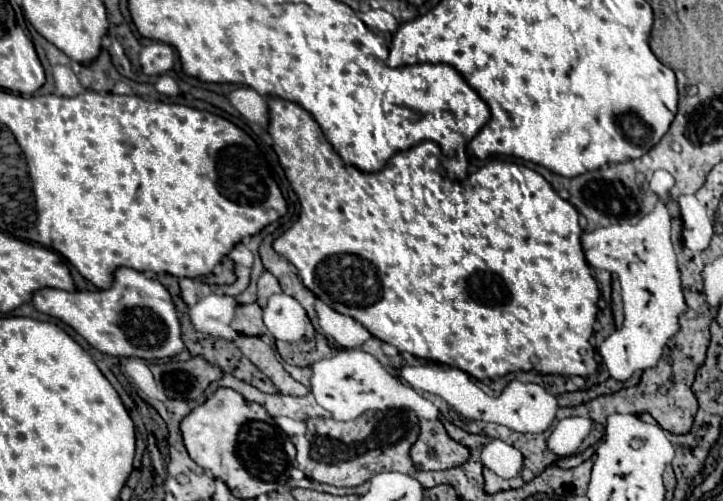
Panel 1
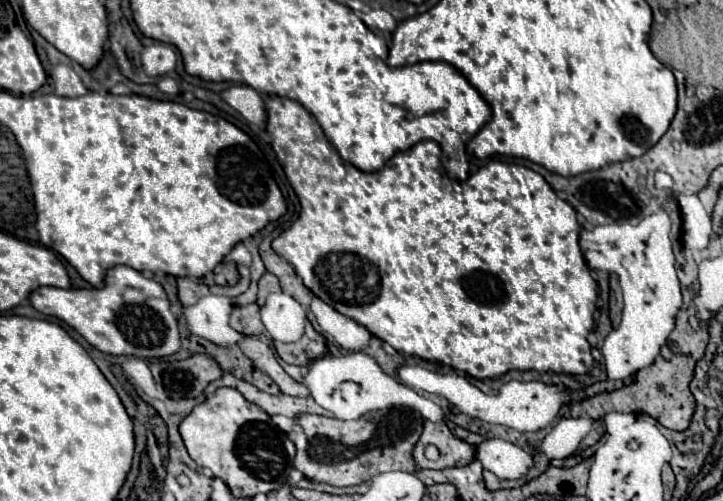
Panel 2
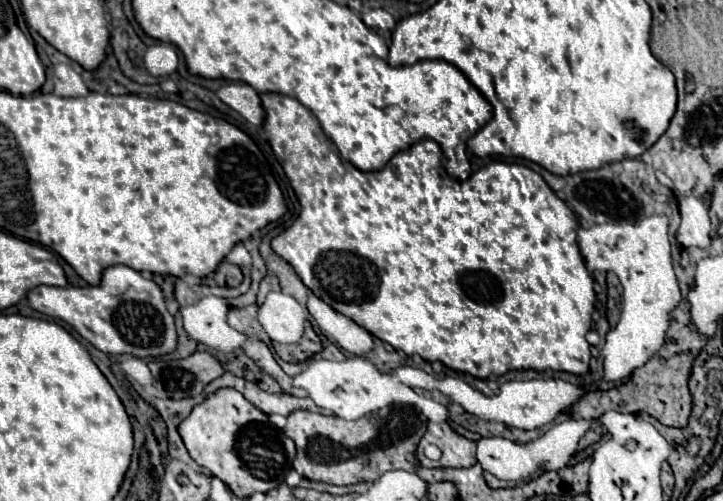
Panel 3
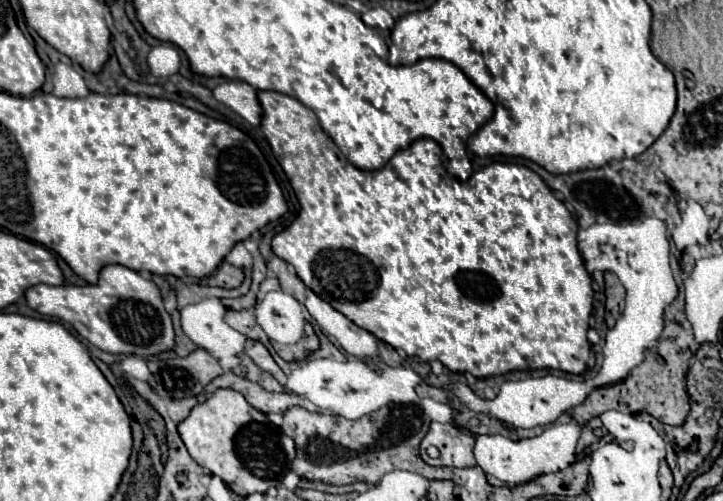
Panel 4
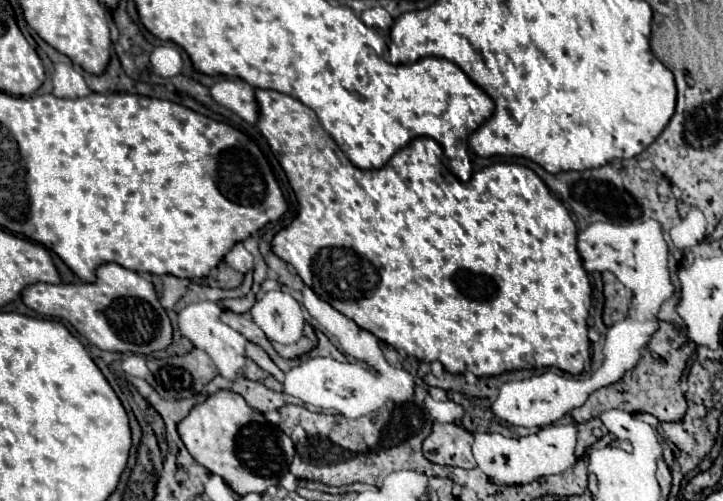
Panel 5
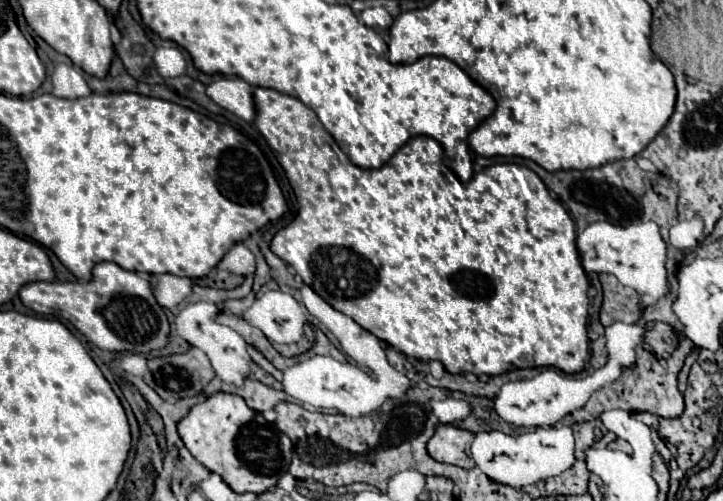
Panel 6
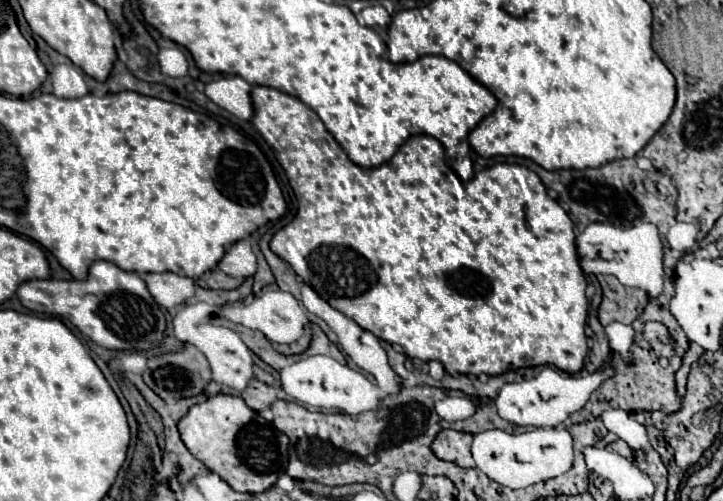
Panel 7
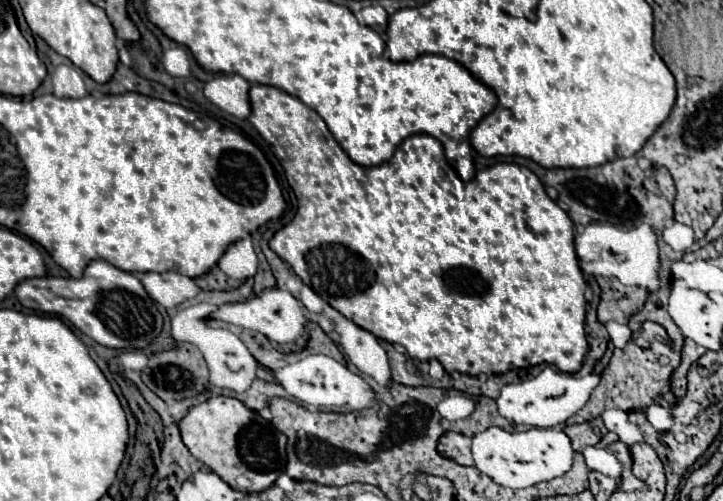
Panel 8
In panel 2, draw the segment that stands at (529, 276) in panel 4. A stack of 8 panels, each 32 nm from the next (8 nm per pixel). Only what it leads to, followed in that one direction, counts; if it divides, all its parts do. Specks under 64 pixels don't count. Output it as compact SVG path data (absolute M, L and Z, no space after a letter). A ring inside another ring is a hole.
M264 96L264 102L268 110L266 130L272 136L272 148L302 206L300 218L272 242L272 248L296 268L296 274L304 280L306 288L310 288L322 302L332 306L336 312L356 320L372 336L388 342L398 352L418 356L428 362L446 364L478 380L502 376L508 370L538 370L538 372L560 372L560 374L576 374L576 376L584 376L592 372L594 358L592 358L592 346L588 344L588 334L592 332L594 326L594 310L598 300L596 282L590 276L590 268L586 266L584 254L578 244L580 224L574 208L562 198L558 198L556 192L550 188L550 184L538 172L520 164L506 164L494 160L482 166L468 180L454 184L454 180L444 176L444 168L440 164L440 146L432 140L422 140L412 148L394 154L388 166L378 172L362 172L340 158L336 148L324 136L316 118L302 104L280 96Z

